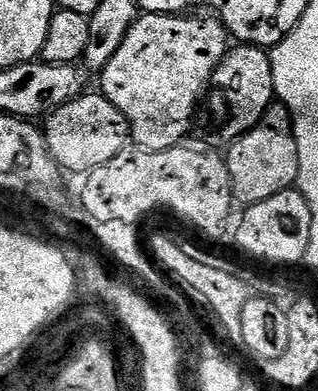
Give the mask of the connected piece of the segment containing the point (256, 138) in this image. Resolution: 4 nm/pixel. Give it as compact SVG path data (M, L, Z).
M272 103L265 111L265 115L248 131L244 137L230 142L226 150L227 166L231 176L231 191L240 206L256 205L265 199L273 199L281 191L292 188L299 180L299 156L297 155L297 139L295 126L291 124L291 113L281 103Z

